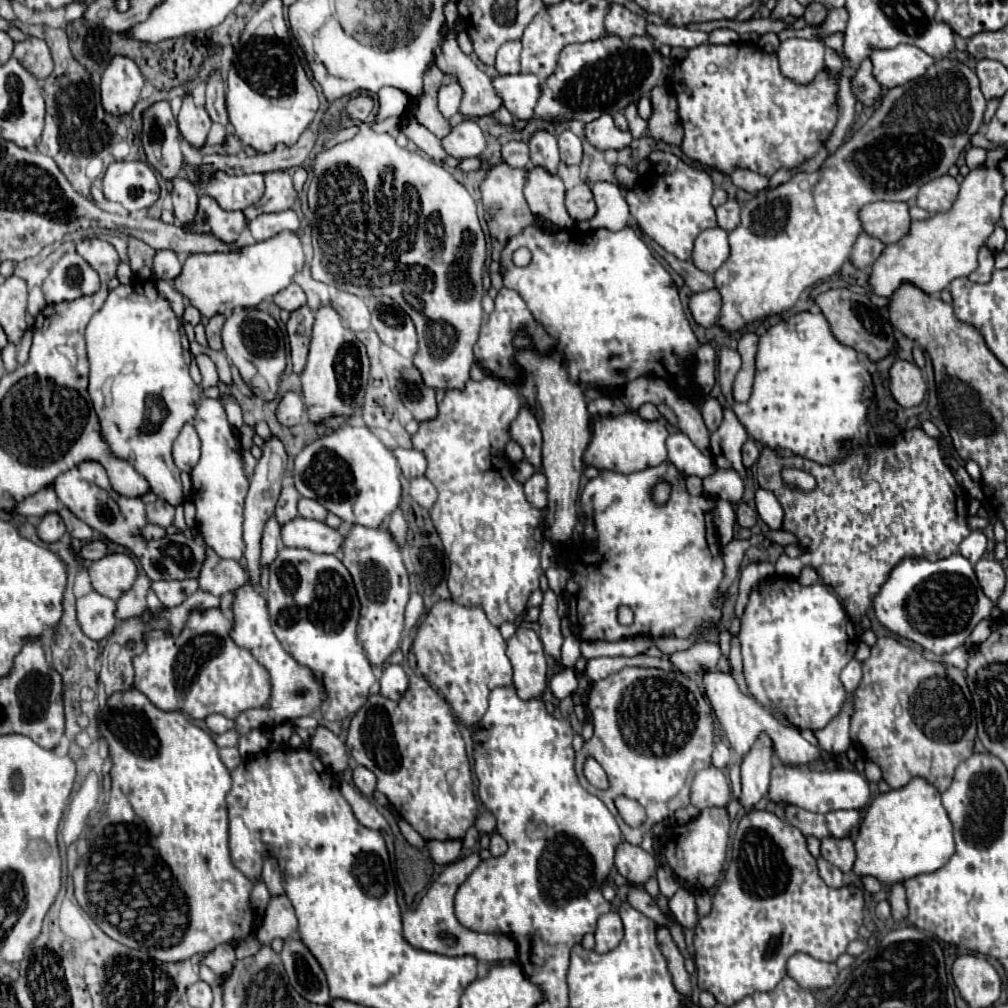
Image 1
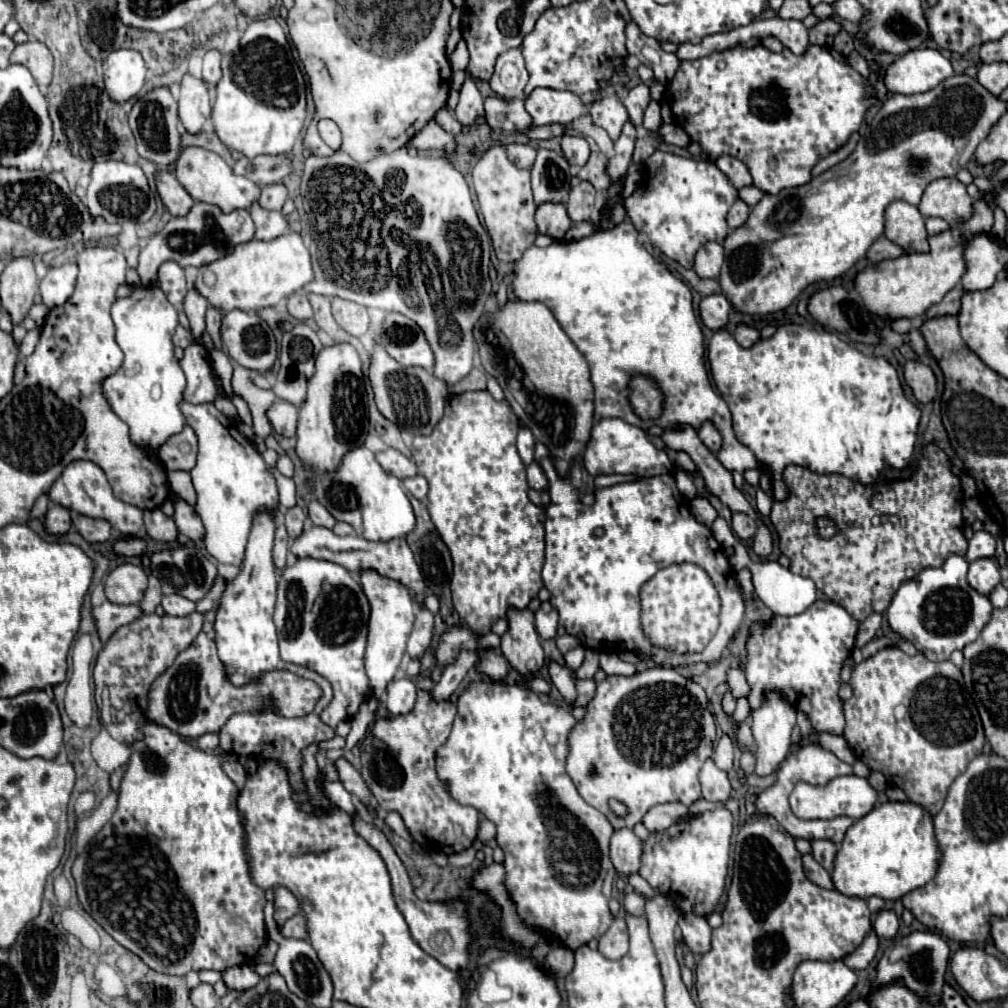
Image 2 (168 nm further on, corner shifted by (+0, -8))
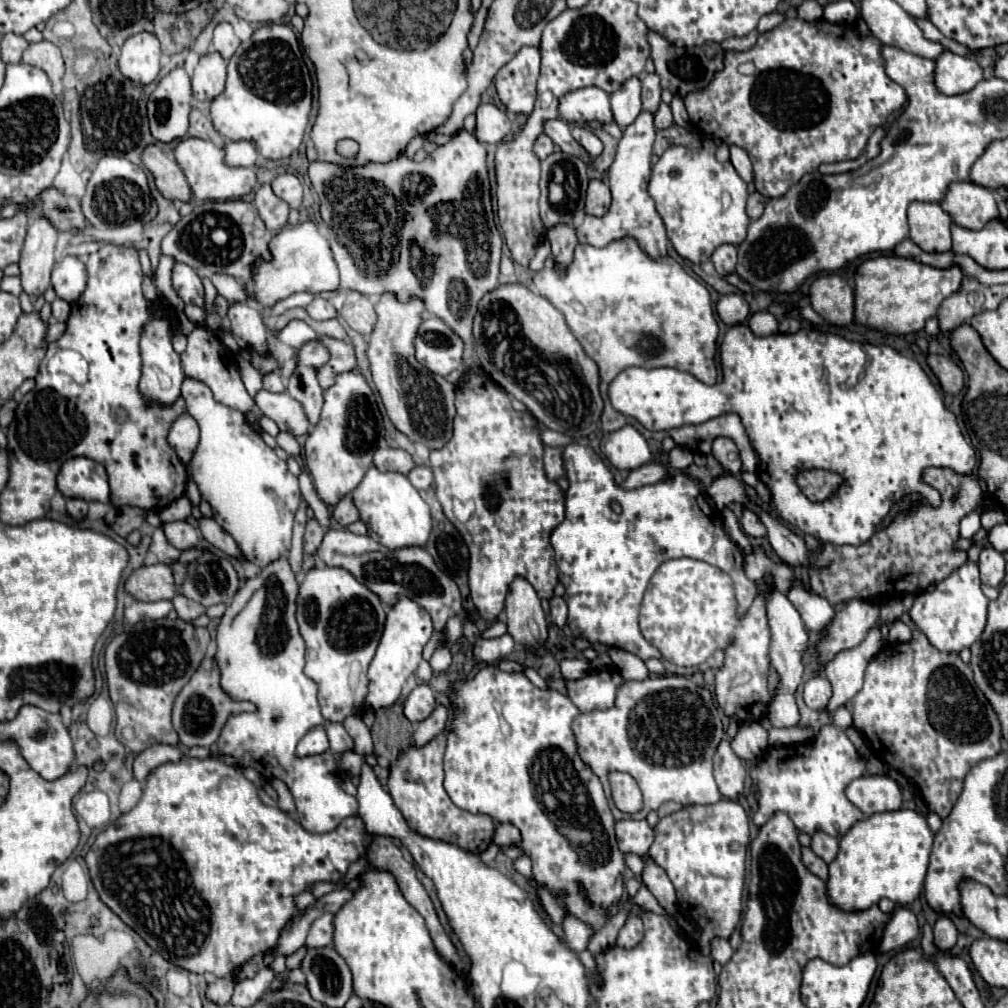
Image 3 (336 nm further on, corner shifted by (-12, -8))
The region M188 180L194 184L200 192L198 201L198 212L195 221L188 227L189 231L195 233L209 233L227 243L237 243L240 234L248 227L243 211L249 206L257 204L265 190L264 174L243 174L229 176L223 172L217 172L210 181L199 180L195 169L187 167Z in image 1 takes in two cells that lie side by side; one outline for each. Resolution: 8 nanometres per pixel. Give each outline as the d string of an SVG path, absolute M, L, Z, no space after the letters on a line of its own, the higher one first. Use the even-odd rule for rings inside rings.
M187 167L187 171L188 180L197 187L200 194L214 198L223 210L245 211L263 197L264 174L229 176L220 171L210 181L201 181L196 177L193 167Z
M201 194L195 221L188 230L213 234L223 242L237 243L240 234L247 227L243 211L223 210L214 198Z

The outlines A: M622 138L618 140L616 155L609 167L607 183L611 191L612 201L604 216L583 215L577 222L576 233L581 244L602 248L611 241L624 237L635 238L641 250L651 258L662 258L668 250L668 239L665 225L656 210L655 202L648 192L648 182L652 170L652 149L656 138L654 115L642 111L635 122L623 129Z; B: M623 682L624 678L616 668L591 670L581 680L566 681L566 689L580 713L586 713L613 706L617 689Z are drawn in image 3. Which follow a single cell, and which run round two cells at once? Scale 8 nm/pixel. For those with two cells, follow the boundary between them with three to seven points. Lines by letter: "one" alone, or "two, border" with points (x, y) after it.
A: one
B: one

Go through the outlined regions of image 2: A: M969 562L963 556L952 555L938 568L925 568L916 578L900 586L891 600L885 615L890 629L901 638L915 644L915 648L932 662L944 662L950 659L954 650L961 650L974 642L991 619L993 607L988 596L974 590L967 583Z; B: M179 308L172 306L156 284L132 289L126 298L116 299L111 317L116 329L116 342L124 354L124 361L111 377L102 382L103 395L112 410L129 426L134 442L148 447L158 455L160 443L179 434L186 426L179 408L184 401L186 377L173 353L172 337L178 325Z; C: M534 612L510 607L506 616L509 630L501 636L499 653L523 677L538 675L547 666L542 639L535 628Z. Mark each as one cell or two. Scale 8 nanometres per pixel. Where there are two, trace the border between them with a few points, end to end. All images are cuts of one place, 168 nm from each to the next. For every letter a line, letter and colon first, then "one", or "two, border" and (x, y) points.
A: one
B: one
C: one

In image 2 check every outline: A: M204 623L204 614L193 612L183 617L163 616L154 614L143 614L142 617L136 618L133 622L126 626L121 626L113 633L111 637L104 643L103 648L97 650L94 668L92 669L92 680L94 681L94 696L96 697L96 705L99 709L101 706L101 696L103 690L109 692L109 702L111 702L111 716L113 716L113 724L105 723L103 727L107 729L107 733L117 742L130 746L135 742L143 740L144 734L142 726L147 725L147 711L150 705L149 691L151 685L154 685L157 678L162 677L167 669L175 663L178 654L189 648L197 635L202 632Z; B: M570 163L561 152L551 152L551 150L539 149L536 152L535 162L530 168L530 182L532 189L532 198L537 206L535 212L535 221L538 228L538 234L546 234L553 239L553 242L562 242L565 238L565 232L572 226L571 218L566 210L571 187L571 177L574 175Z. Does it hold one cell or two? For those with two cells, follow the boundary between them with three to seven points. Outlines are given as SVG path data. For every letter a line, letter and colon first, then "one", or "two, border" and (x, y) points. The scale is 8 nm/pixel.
A: one
B: two, border (565, 205), (546, 202), (537, 206)

